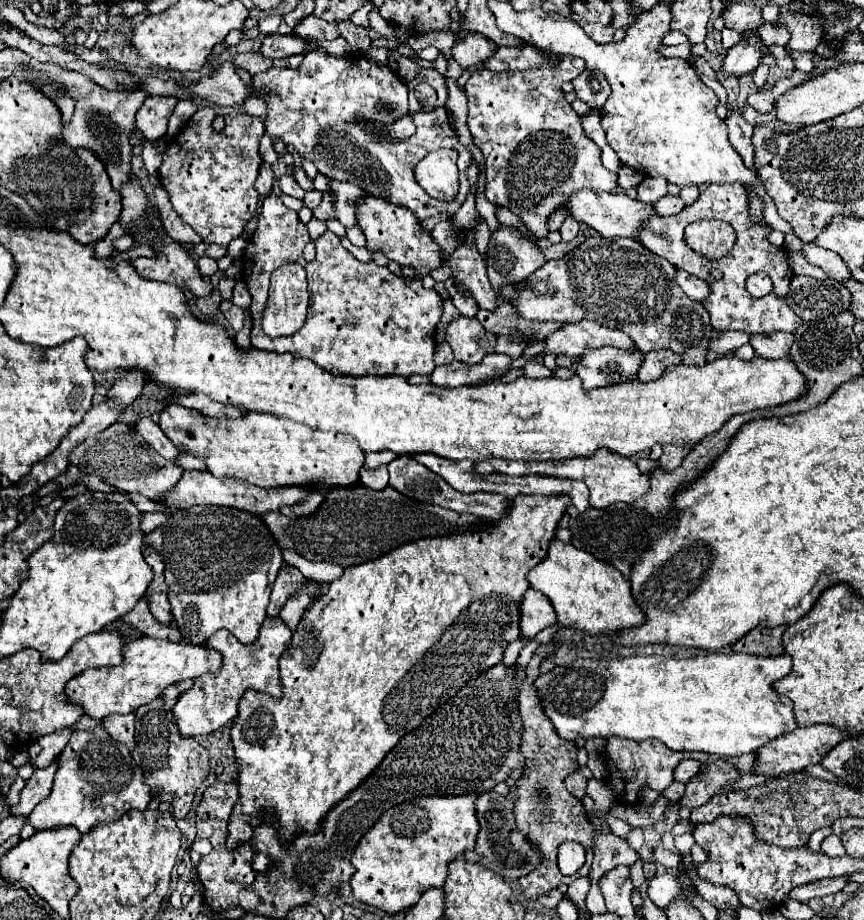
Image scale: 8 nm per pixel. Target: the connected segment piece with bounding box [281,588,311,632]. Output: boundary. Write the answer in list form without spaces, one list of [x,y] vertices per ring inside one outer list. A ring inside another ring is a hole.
[[[305,588],[297,598],[289,598],[287,600],[287,604],[283,606],[283,610],[281,610],[281,620],[285,622],[285,626],[289,628],[289,630],[297,630],[297,624],[299,624],[299,620],[303,618],[303,612],[307,610],[307,606],[309,606],[311,602],[309,602],[309,590]]]

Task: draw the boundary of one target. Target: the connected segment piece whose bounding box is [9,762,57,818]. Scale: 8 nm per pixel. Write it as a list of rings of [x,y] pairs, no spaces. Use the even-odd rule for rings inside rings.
[[[53,762],[51,766],[47,766],[45,770],[37,770],[25,784],[25,788],[19,794],[19,804],[9,808],[11,816],[23,816],[27,818],[31,814],[31,810],[49,796],[51,792],[51,784],[53,784],[53,776],[57,772],[57,764]]]

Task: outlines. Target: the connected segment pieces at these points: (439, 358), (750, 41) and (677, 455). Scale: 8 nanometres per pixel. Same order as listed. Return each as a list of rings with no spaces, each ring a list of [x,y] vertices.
[[[439,342],[437,348],[435,348],[435,364],[441,366],[441,364],[449,364],[453,360],[453,350],[447,342]]]
[[[743,34],[741,44],[733,46],[727,52],[721,72],[729,78],[741,78],[741,76],[751,74],[759,66],[759,60],[763,56],[761,46],[763,46],[763,42],[761,42],[759,34]]]
[[[665,446],[665,448],[663,448],[663,456],[657,460],[657,468],[669,472],[669,470],[681,466],[683,456],[685,456],[687,452],[689,452],[689,450],[677,450],[677,446]]]

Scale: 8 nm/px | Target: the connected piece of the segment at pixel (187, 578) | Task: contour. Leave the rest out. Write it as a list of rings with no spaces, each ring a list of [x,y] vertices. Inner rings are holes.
[[[193,506],[189,510],[177,510],[165,526],[155,528],[147,536],[147,542],[153,544],[165,562],[165,582],[169,586],[167,594],[171,602],[171,614],[183,640],[191,644],[203,644],[221,628],[229,630],[243,644],[257,640],[259,628],[267,616],[265,610],[273,582],[279,574],[279,568],[283,566],[283,556],[277,542],[273,542],[273,536],[269,530],[265,530],[265,524],[255,514],[219,506]]]

